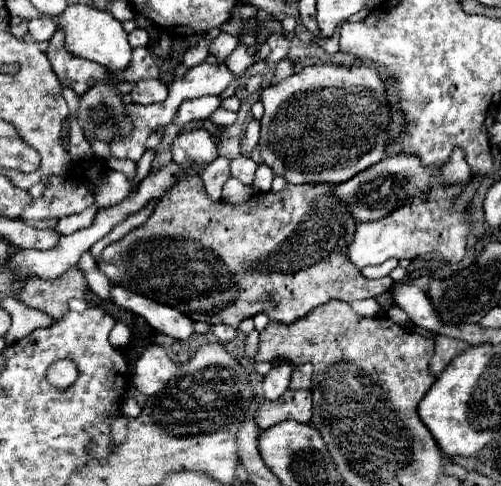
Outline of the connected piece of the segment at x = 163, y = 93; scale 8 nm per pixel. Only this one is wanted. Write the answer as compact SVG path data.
M144 79L144 81L136 83L136 87L134 87L134 91L130 95L132 95L134 103L142 103L142 105L160 103L160 101L164 101L168 97L168 87L158 79L154 79L154 81Z

